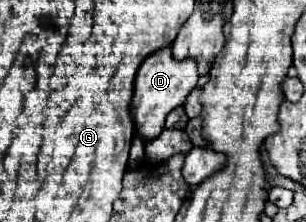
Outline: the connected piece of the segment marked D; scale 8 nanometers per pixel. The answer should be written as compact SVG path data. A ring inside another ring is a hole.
M171 48L159 50L155 54L151 54L151 58L147 58L135 78L135 88L133 88L133 100L131 100L131 118L135 122L135 134L143 140L155 140L155 136L161 134L161 130L165 128L165 118L167 114L185 104L185 98L189 96L189 92L197 86L199 74L197 74L197 64L193 60L185 60L185 62L175 62L171 56Z

